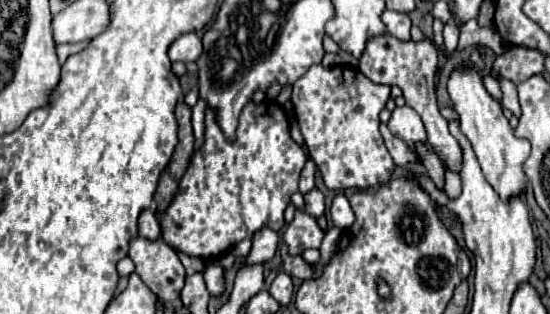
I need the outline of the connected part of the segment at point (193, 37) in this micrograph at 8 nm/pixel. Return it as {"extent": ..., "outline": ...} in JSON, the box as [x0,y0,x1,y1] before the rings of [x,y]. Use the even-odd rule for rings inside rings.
{"extent":[169,32,203,62],"outline":[[[189,32],[189,34],[179,36],[179,38],[171,44],[171,48],[169,48],[169,58],[171,58],[173,62],[177,62],[177,60],[181,60],[181,62],[195,62],[195,60],[199,60],[201,52],[203,52],[201,38],[199,38],[197,34]]]}

